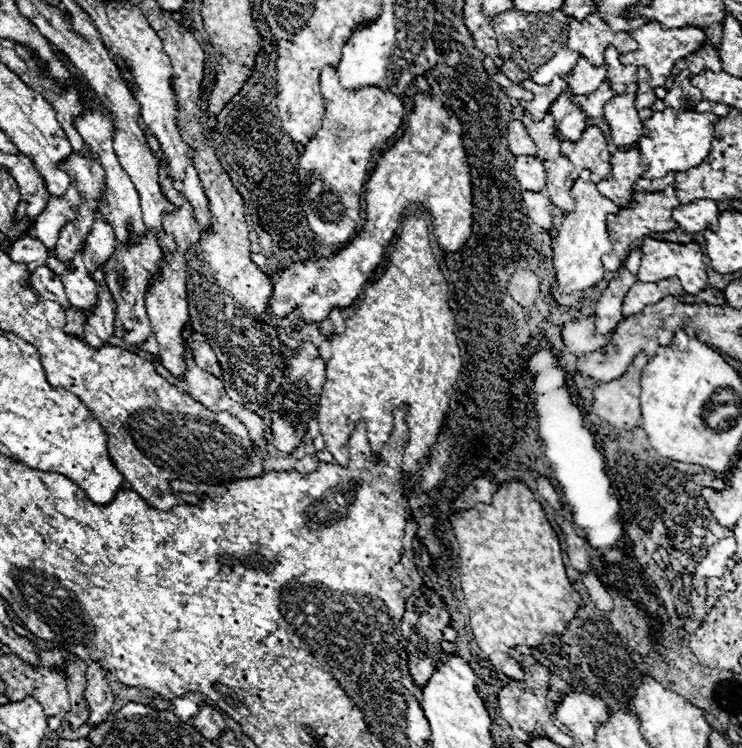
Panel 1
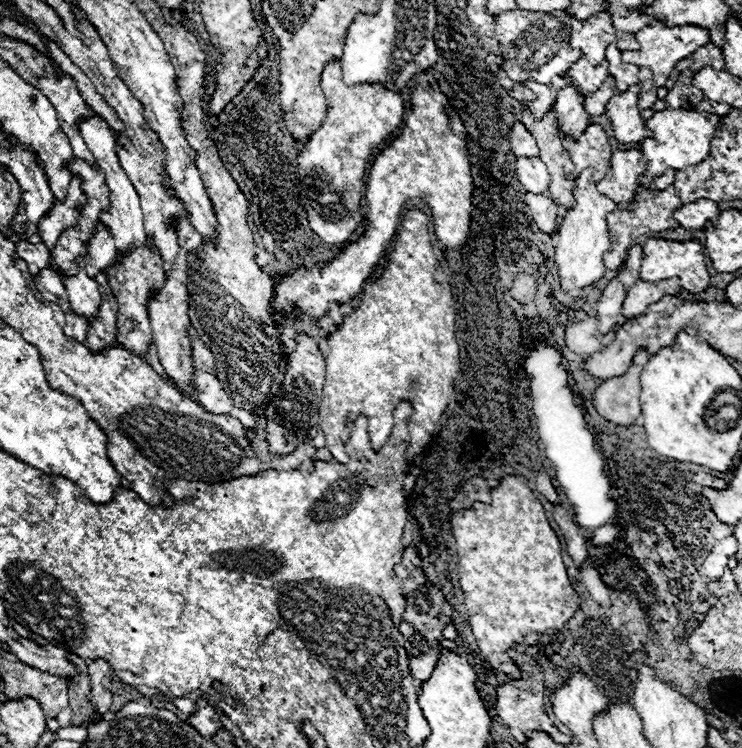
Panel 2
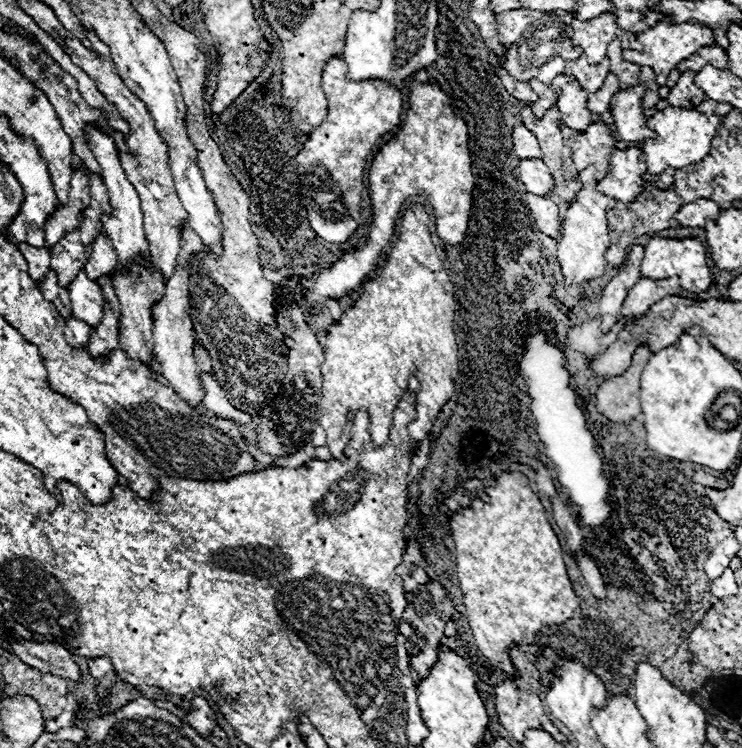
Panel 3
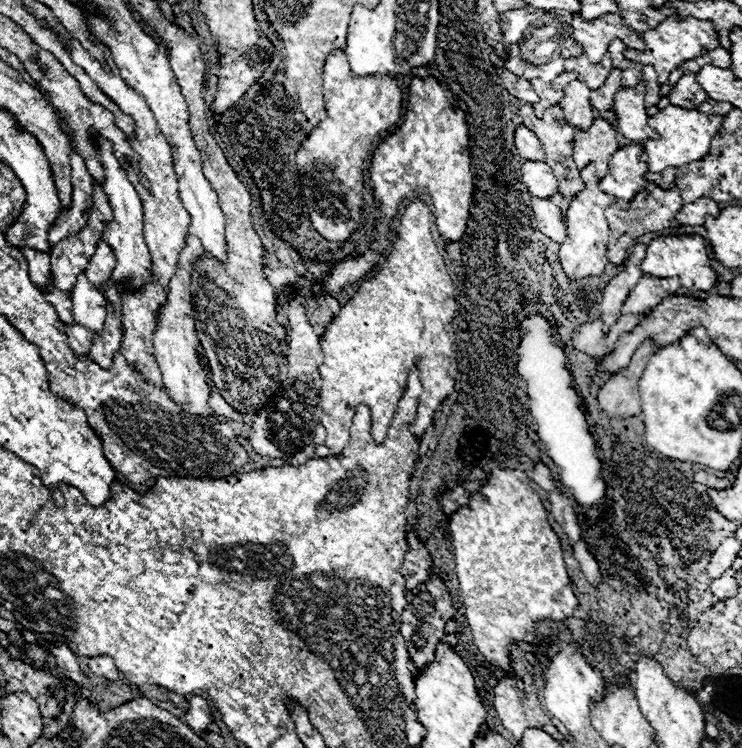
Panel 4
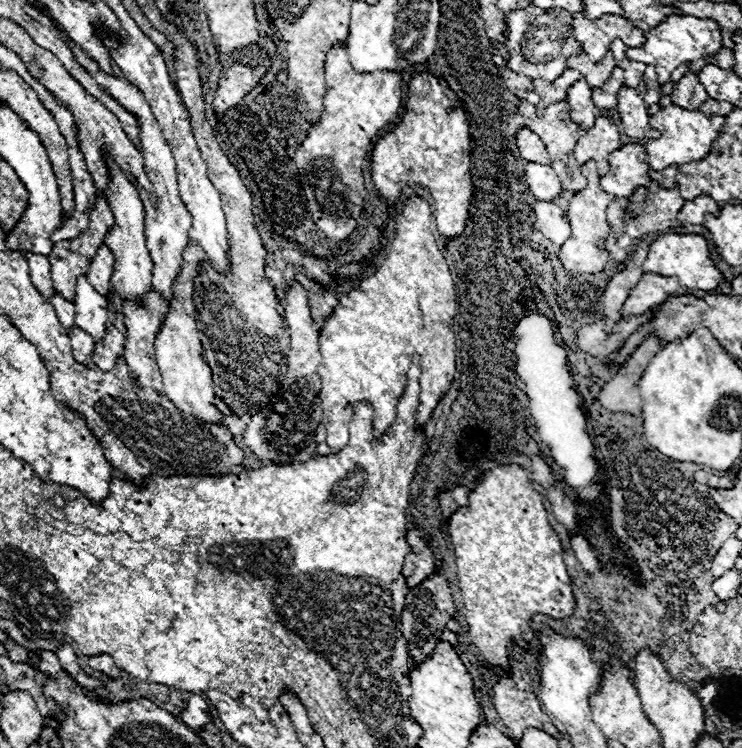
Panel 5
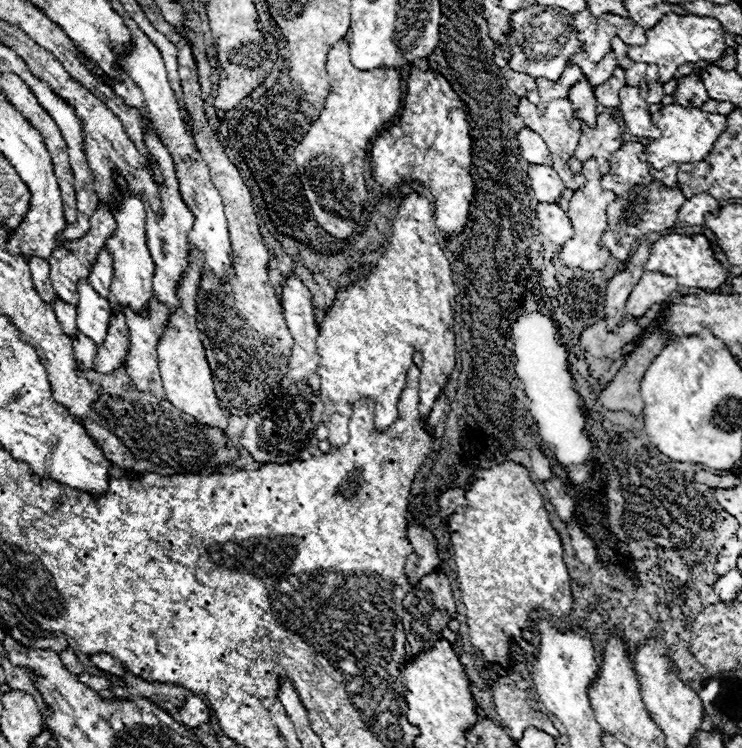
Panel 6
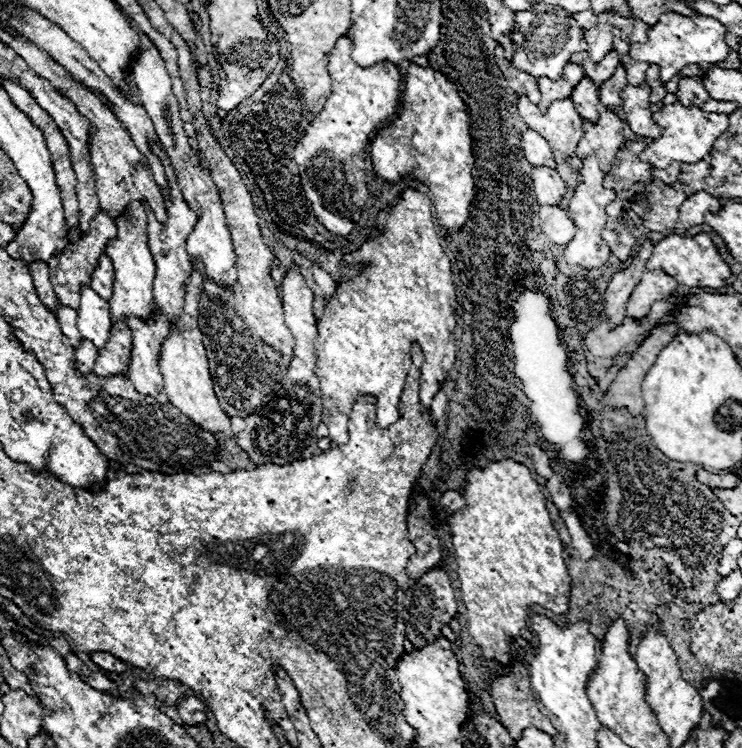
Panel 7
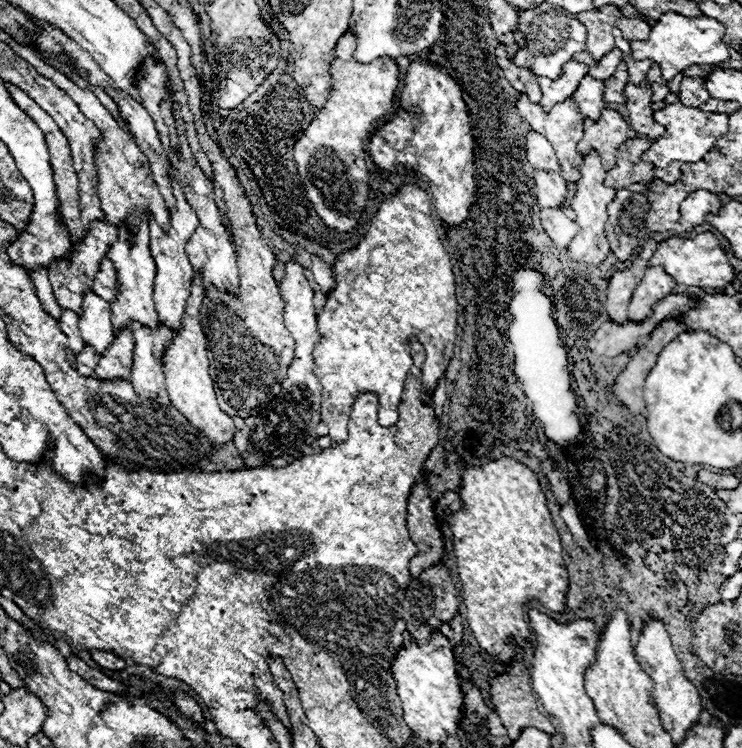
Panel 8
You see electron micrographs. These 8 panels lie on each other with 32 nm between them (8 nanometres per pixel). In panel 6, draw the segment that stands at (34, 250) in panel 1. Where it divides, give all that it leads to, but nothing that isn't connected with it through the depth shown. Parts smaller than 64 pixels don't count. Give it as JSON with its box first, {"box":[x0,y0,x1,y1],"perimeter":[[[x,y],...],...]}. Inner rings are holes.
{"box":[28,258,56,302],"perimeter":[[[28,258],[28,266],[30,266],[30,276],[32,276],[32,282],[38,290],[38,294],[44,298],[44,302],[52,302],[56,298],[56,292],[52,288],[52,282],[50,282],[50,264],[48,260],[44,258]]]}

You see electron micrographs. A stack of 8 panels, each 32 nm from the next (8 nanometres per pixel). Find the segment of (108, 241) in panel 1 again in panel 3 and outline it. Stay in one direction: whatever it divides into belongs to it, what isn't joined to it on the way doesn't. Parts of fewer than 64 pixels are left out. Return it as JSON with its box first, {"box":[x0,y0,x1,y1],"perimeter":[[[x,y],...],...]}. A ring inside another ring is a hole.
{"box":[84,232,118,282],"perimeter":[[[100,232],[92,244],[92,254],[88,256],[88,262],[84,266],[88,278],[96,282],[100,276],[108,276],[114,270],[116,262],[118,262],[118,256],[112,246],[112,240],[106,238],[104,232]]]}

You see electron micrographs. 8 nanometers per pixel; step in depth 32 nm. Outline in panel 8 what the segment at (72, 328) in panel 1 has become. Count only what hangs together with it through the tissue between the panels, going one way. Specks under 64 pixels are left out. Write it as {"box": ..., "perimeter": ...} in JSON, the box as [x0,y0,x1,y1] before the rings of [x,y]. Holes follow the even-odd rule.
{"box":[76,344,98,376],"perimeter":[[[84,344],[84,348],[76,354],[76,366],[78,366],[78,372],[84,374],[84,376],[94,376],[96,360],[98,360],[96,350],[94,350],[90,344]]]}

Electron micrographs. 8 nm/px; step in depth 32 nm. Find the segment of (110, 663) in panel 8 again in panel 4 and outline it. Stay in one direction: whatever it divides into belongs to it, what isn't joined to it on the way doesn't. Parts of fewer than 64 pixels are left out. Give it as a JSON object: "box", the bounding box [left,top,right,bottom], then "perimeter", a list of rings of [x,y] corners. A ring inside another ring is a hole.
{"box":[88,656,120,682],"perimeter":[[[108,656],[90,658],[88,666],[90,666],[90,670],[92,670],[94,676],[104,676],[108,682],[118,680],[118,676],[120,676],[118,670],[116,670],[116,666],[114,666],[114,662],[112,662],[112,658],[108,658]]]}

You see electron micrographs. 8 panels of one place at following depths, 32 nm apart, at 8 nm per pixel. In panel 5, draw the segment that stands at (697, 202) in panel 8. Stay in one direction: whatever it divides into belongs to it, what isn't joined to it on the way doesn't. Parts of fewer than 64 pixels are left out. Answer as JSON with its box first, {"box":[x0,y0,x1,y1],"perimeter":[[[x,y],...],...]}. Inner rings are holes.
{"box":[678,196,720,226],"perimeter":[[[700,196],[700,198],[694,198],[692,202],[686,202],[682,206],[682,210],[678,212],[678,222],[680,224],[690,224],[690,226],[702,226],[704,224],[704,216],[706,214],[714,214],[718,216],[720,212],[720,206],[716,200],[708,198],[708,196]]]}

